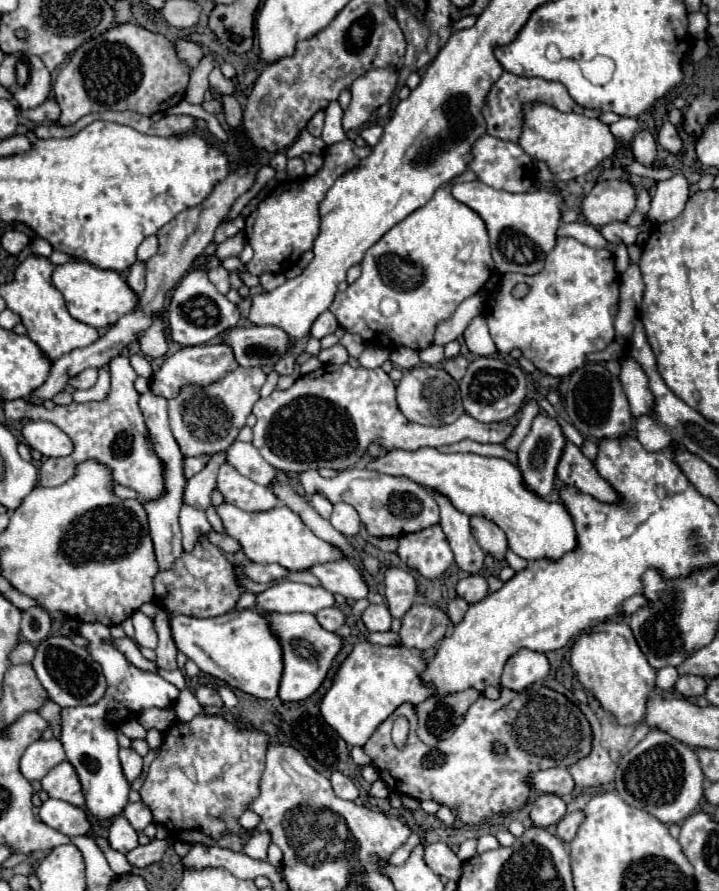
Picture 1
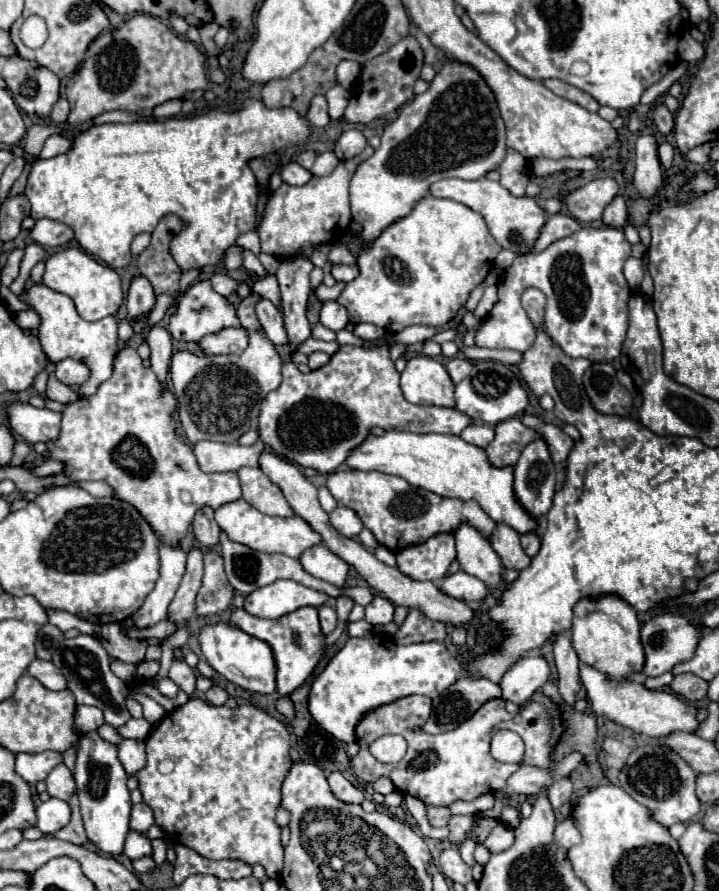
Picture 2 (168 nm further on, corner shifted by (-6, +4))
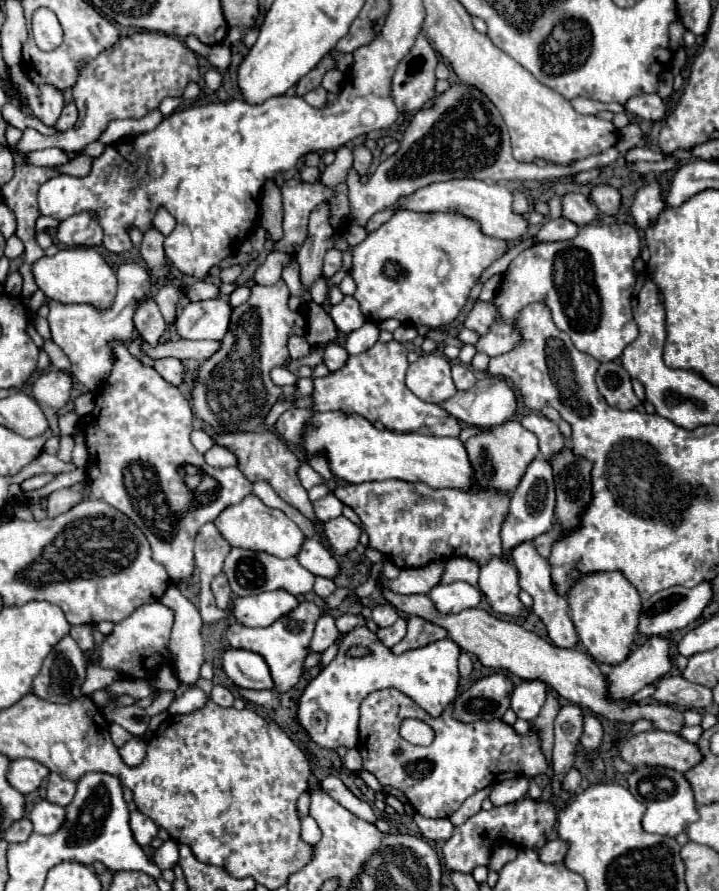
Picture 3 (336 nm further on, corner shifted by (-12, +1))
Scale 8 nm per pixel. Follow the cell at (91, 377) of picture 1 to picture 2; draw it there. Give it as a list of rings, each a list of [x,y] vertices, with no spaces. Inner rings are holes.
[[[63,359],[63,361],[59,361],[57,367],[55,367],[55,377],[57,377],[61,383],[73,387],[73,385],[81,385],[83,381],[87,381],[89,369],[87,369],[83,363],[75,361],[75,359]]]

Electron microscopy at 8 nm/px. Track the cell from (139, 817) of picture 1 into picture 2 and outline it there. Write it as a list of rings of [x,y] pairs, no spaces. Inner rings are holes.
[[[135,803],[131,809],[131,821],[129,821],[131,831],[145,835],[151,825],[153,825],[153,811],[145,803]]]

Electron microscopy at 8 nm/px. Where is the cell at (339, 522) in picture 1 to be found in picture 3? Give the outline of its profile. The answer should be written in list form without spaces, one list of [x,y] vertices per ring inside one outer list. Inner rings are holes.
[[[339,516],[339,518],[333,518],[333,520],[325,522],[323,528],[325,528],[327,542],[331,546],[331,552],[335,556],[343,556],[359,544],[361,528],[345,516]]]

